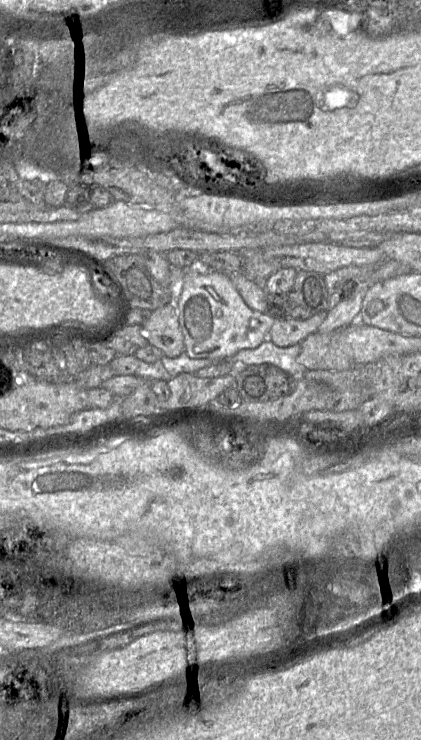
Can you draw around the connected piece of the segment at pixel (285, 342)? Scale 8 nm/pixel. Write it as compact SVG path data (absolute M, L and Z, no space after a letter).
M320 311L306 320L275 318L267 339L279 347L299 344L306 337L318 331L326 315L327 311Z

